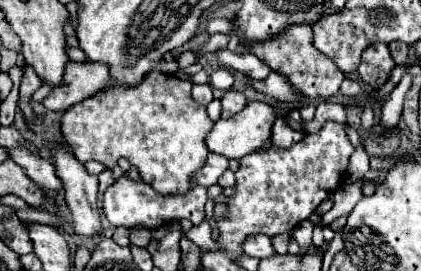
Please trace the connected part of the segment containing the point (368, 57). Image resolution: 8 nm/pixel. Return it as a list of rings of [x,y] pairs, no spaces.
[[[371,43],[361,55],[361,63],[357,67],[357,73],[367,85],[371,85],[373,89],[379,89],[389,79],[389,73],[393,67],[395,67],[393,57],[391,57],[387,45],[385,43]]]

